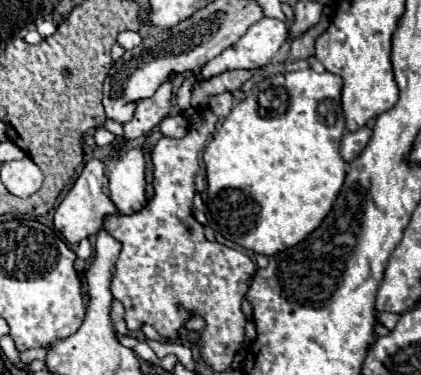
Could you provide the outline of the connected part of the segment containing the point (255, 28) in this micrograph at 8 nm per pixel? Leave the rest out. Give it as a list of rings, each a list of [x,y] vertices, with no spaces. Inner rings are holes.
[[[263,17],[261,21],[251,25],[249,31],[233,47],[225,49],[221,55],[211,59],[201,69],[201,77],[209,79],[213,75],[219,75],[223,73],[221,67],[233,67],[233,69],[265,67],[287,41],[289,41],[289,27],[279,19]]]

